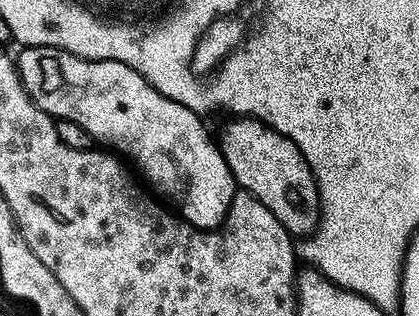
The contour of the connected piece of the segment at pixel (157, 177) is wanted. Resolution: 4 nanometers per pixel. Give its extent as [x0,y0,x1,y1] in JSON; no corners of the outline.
[16,45,236,229]

